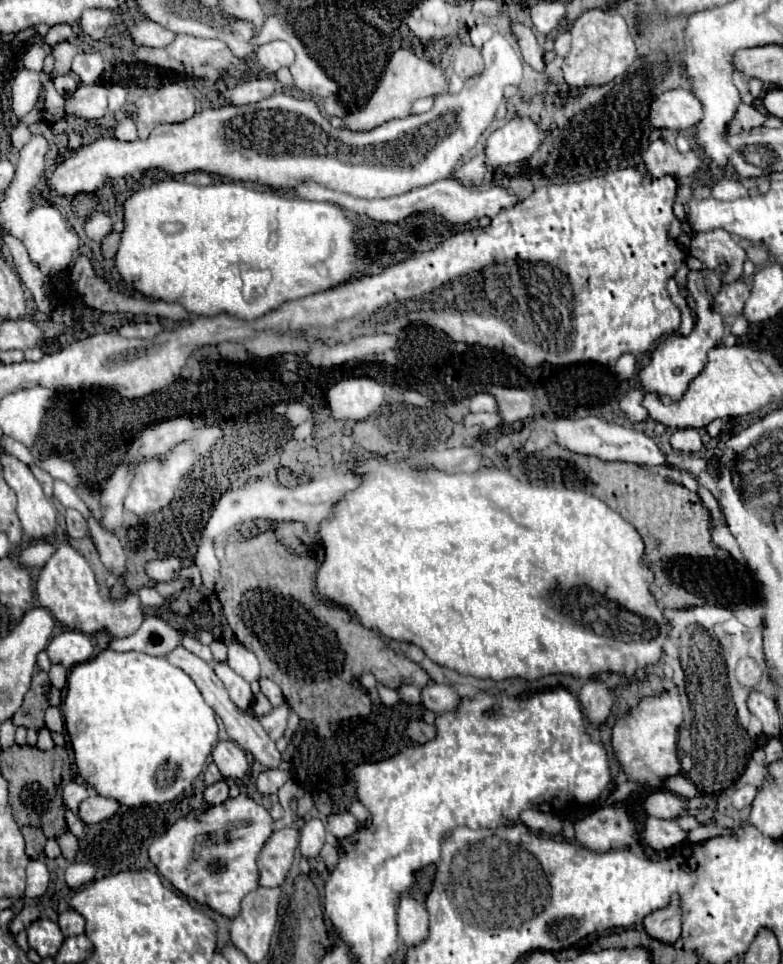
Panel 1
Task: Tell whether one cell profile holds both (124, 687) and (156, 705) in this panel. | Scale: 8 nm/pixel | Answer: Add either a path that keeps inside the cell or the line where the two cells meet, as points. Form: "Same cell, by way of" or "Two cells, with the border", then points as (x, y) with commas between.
Same cell, by way of (140, 693)

